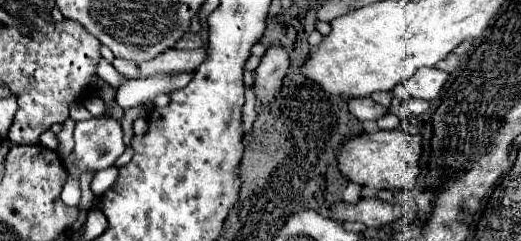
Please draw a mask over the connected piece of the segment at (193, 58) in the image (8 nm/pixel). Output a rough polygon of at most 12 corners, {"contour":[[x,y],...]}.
{"contour":[[206,49],[178,51],[138,63],[138,77],[194,71]]}

